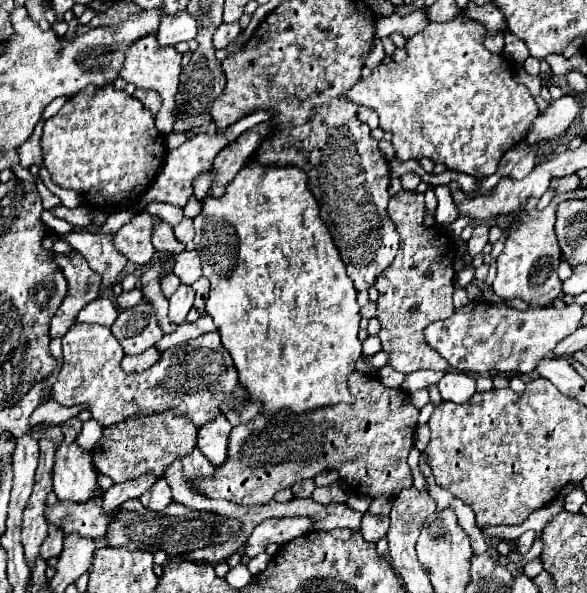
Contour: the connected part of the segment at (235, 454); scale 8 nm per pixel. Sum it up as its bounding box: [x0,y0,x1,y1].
[193,372,419,504]

